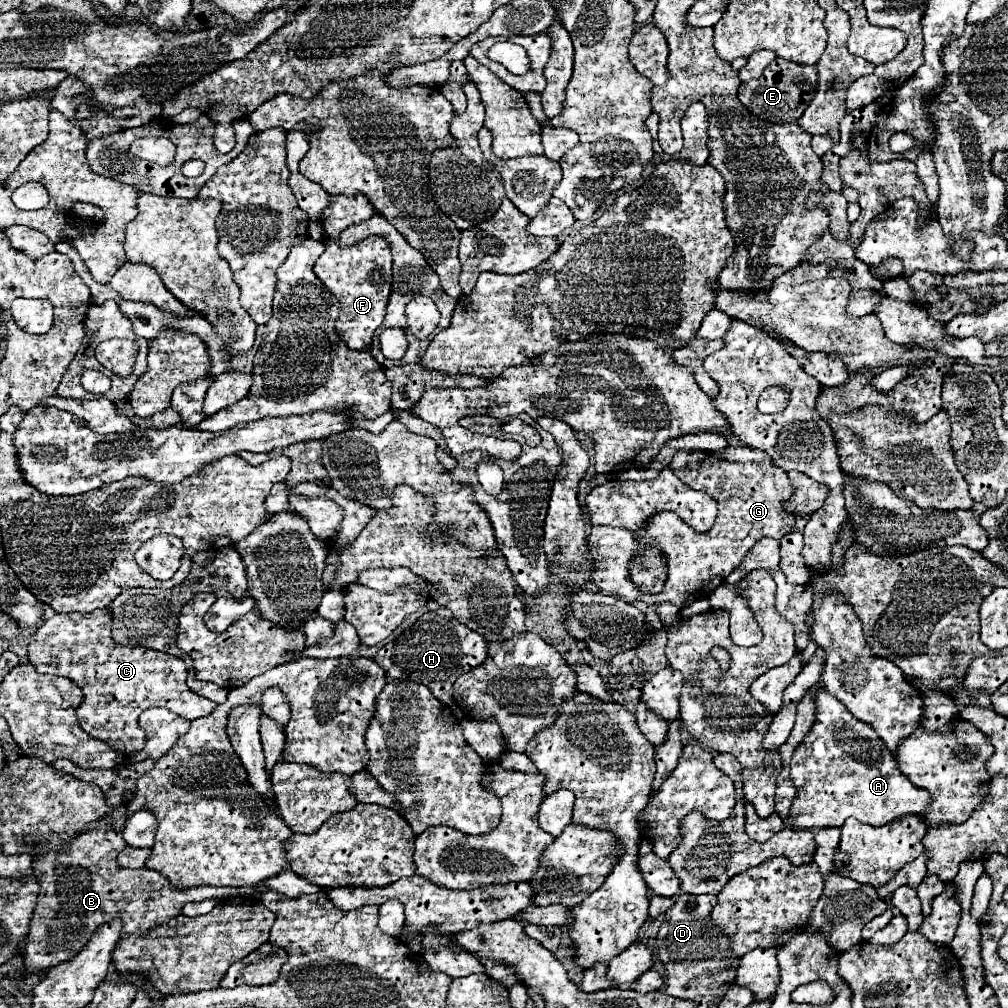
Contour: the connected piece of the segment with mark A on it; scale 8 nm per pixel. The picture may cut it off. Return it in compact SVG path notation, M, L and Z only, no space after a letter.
M822 690L816 696L816 722L792 756L790 776L798 790L790 820L790 824L796 828L826 828L826 826L840 828L844 820L850 816L858 818L864 824L884 826L904 814L922 814L932 802L932 794L928 790L914 786L900 772L894 754L884 746L884 742L880 742L872 726L852 718L846 706L840 704L836 698L832 698L826 690Z

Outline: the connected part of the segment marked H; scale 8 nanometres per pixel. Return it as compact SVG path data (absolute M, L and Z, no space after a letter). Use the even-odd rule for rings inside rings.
M440 606L436 610L424 612L412 626L408 626L396 640L382 646L376 654L378 666L388 678L414 678L416 682L428 686L432 694L446 706L452 706L452 684L460 674L480 666L488 658L488 644L480 634L462 626L448 608Z

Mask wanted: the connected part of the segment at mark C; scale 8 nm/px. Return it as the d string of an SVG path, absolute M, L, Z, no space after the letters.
M94 610L92 614L56 614L50 620L46 620L38 632L34 634L34 642L28 644L28 660L34 664L34 668L42 674L54 674L54 676L64 676L76 682L82 692L84 692L84 702L76 710L80 726L98 740L104 740L110 744L114 750L122 752L124 756L130 752L136 752L144 746L144 732L138 726L138 716L150 708L150 706L164 706L178 716L186 720L196 720L206 714L212 714L218 704L212 700L198 696L186 686L188 670L182 658L170 656L166 652L156 652L148 648L130 648L130 646L120 646L114 644L112 640L112 614L110 610Z

